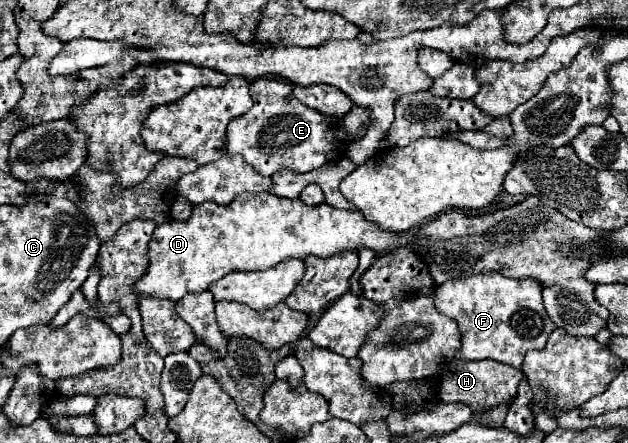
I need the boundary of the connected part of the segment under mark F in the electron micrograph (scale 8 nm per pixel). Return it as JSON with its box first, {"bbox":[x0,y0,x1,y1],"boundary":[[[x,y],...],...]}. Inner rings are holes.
{"bbox":[433,271,555,369],"boundary":[[[483,271],[437,285],[433,297],[435,309],[459,325],[461,349],[455,353],[455,359],[493,359],[519,369],[525,353],[543,349],[549,333],[555,329],[543,307],[541,287],[531,279],[513,281],[497,271]]]}

